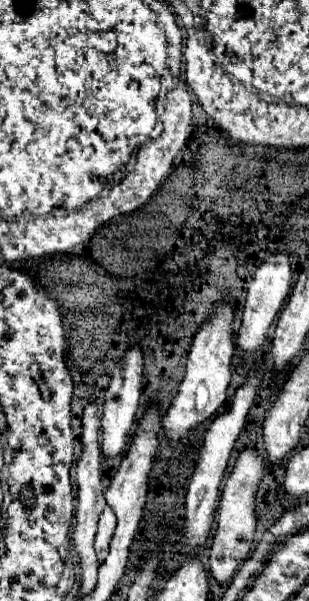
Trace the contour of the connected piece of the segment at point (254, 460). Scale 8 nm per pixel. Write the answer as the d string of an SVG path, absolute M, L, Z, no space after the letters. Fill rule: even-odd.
M254 448L242 450L222 490L222 498L218 506L218 528L210 548L210 574L218 584L228 582L238 572L240 564L250 556L254 530L256 530L254 494L256 494L256 486L262 480L262 474L264 474L264 458L260 456L260 452Z

